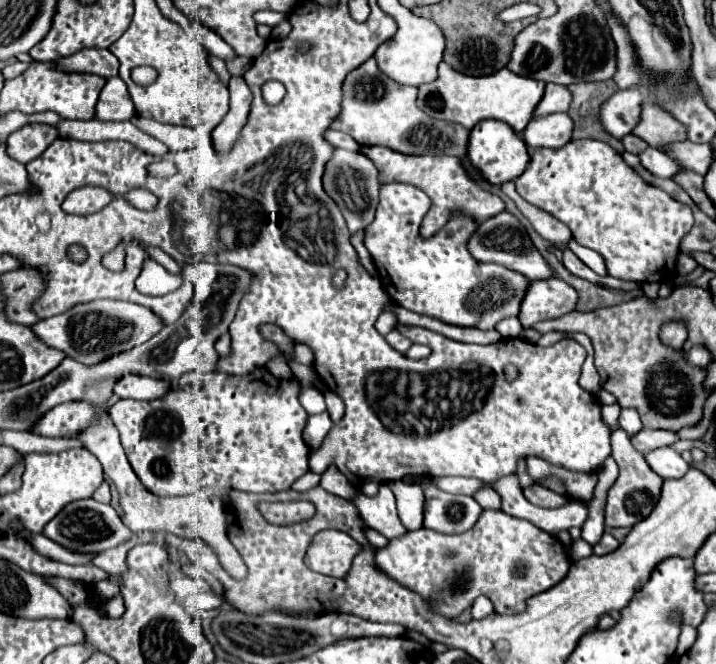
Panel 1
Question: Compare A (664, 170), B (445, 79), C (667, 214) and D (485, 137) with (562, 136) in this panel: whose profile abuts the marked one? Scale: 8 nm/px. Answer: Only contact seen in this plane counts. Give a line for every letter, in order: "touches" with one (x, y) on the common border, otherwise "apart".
A: apart
B: touches (527, 125)
C: touches (551, 147)
D: touches (524, 141)

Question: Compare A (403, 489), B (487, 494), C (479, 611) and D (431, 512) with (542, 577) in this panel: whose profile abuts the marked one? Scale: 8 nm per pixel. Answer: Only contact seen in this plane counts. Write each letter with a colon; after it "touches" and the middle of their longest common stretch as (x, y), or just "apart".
A: touches (414, 530)
B: touches (492, 509)
C: touches (485, 596)
D: touches (453, 533)

